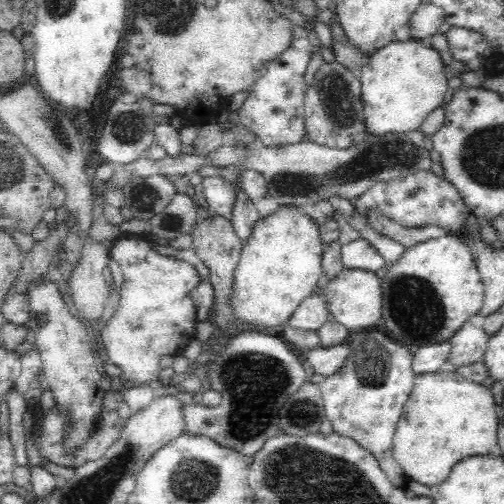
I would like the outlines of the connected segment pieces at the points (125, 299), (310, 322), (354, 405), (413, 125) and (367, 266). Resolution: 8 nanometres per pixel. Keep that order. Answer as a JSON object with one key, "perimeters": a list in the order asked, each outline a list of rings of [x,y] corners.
{"perimeters":[[[[122,234],[114,241],[114,246],[110,248],[110,256],[121,266],[123,274],[123,284],[119,290],[120,300],[113,315],[108,318],[103,328],[102,339],[104,348],[112,364],[120,368],[123,378],[130,380],[124,384],[148,384],[152,380],[157,380],[158,362],[164,356],[182,355],[197,340],[197,330],[199,321],[196,319],[196,302],[192,299],[192,292],[198,290],[198,284],[202,284],[202,277],[196,266],[190,264],[184,258],[174,258],[158,256],[150,247],[150,243],[137,235]]],[[[313,293],[301,302],[287,326],[295,330],[319,330],[329,318],[323,297]]],[[[376,325],[372,327],[356,327],[351,332],[352,334],[346,341],[349,351],[342,366],[338,369],[338,372],[331,374],[329,377],[324,377],[324,380],[319,383],[325,402],[325,418],[332,422],[332,426],[336,431],[352,435],[356,441],[368,447],[378,459],[389,481],[394,486],[403,488],[408,479],[402,468],[393,459],[391,446],[397,422],[400,422],[402,409],[414,386],[415,374],[411,369],[412,353],[404,346],[396,344],[396,340],[392,340],[386,332],[383,332]]],[[[416,40],[392,42],[380,53],[370,56],[365,61],[360,76],[362,123],[367,135],[381,138],[387,135],[406,135],[418,132],[430,112],[444,105],[447,91],[447,78],[440,55],[428,43]]],[[[364,237],[352,240],[342,246],[344,267],[376,272],[387,267],[384,255]]]]}

